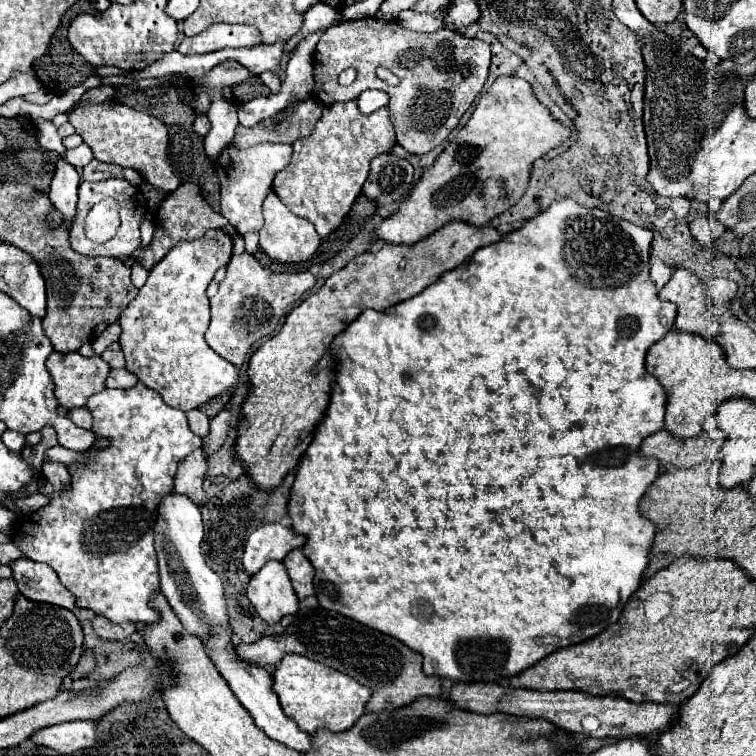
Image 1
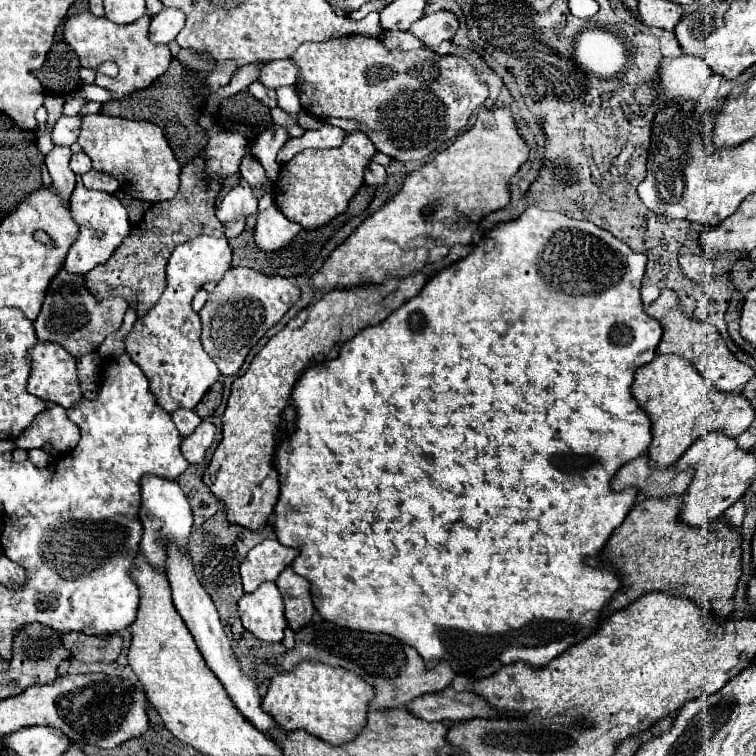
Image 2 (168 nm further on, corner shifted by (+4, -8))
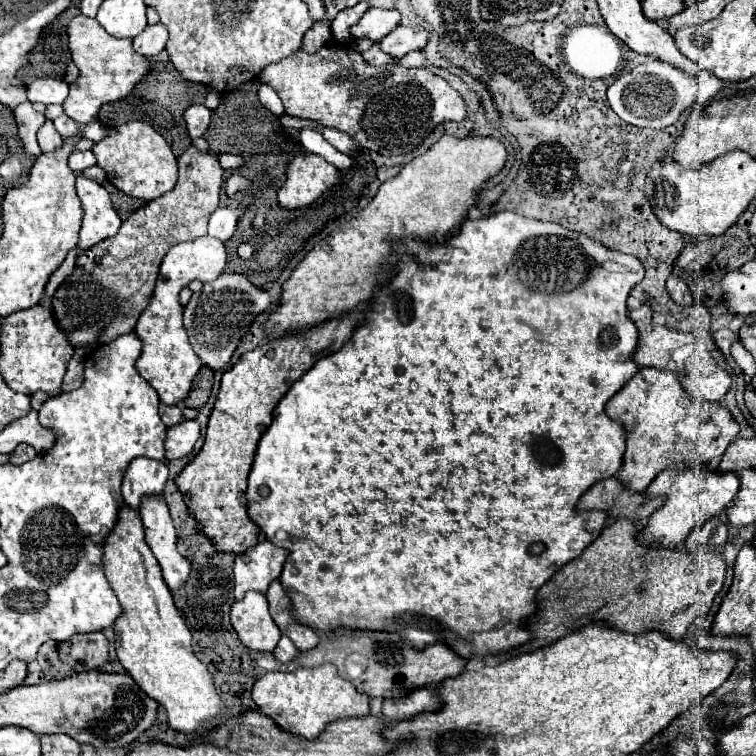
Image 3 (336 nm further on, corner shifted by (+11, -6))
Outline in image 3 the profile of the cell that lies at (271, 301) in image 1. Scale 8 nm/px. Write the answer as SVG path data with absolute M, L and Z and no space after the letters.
M220 274L216 280L206 282L202 292L192 294L184 308L184 328L202 364L210 366L212 370L222 370L230 362L236 346L248 332L254 318L268 308L270 296L240 274Z

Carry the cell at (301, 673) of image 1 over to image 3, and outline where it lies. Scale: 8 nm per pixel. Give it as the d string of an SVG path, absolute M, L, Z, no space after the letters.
M322 664L304 668L298 666L294 672L268 672L252 688L252 700L262 714L270 716L282 730L316 738L326 724L340 718L362 718L370 714L370 698L360 694L350 680L344 680L334 664Z

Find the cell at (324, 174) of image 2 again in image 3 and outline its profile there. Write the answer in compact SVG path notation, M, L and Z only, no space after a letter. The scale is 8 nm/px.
M316 154L296 156L288 168L288 180L278 190L278 202L284 208L310 206L324 190L332 188L340 178L338 168Z

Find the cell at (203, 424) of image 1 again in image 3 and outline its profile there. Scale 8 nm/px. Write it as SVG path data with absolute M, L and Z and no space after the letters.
M160 404L160 418L166 426L174 426L184 420L182 410L178 406L168 406L168 404Z

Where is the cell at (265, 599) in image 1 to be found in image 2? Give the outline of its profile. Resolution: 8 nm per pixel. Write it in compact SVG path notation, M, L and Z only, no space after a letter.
M263 582L253 594L239 600L239 616L243 626L261 640L281 642L287 626L283 596L275 582Z

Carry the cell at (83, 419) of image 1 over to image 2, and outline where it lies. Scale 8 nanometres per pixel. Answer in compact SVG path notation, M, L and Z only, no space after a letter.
M53 406L35 418L31 428L27 428L27 432L15 440L15 446L31 450L41 448L45 442L51 442L53 450L71 450L77 446L79 438L81 430L75 428L75 424L69 420L67 410Z

